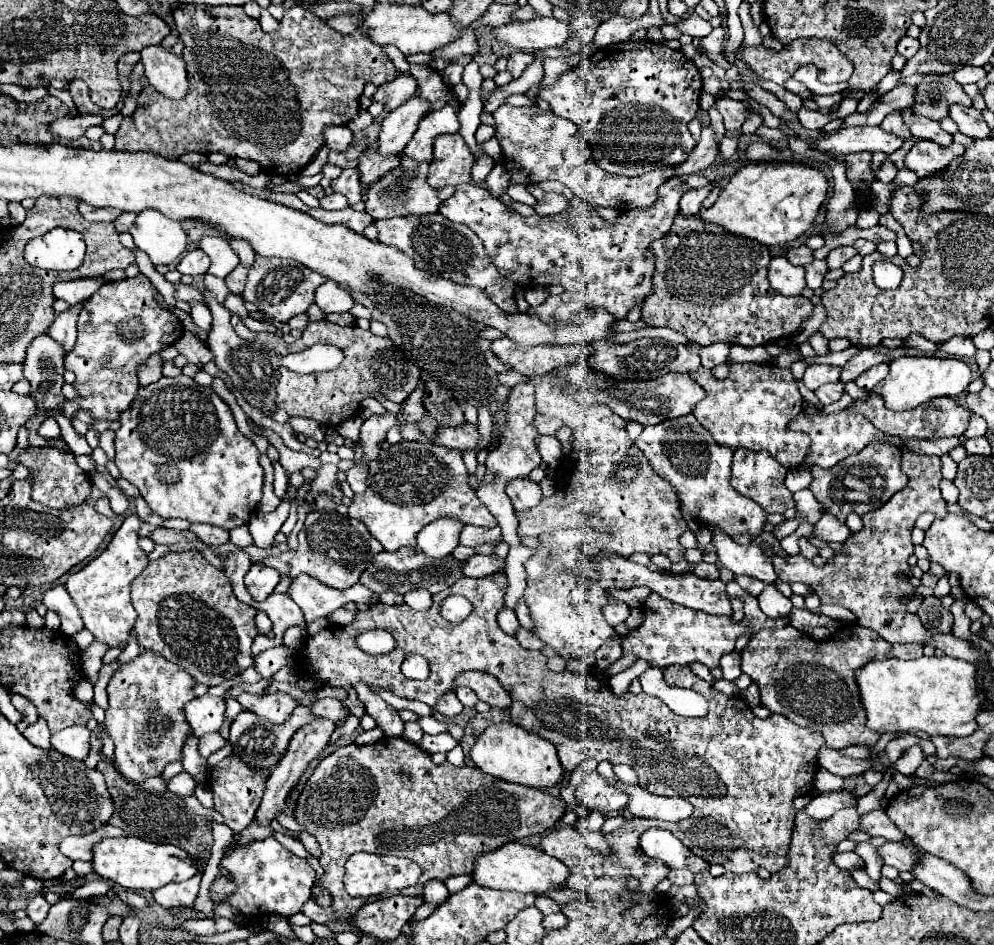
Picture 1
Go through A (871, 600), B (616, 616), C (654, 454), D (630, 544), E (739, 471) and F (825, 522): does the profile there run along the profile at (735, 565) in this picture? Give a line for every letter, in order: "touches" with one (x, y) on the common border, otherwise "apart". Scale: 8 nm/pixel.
A: touches (771, 561)
B: apart
C: touches (721, 531)
D: apart
E: apart
F: apart

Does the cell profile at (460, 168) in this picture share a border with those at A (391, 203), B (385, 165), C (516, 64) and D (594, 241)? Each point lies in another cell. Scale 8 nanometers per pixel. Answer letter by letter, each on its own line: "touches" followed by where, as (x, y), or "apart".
A: touches (432, 187)
B: apart
C: apart
D: touches (464, 184)

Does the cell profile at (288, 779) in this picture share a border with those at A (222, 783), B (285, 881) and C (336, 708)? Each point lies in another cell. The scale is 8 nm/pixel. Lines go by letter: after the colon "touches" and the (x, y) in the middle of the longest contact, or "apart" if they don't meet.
A: touches (260, 804)
B: touches (249, 844)
C: touches (327, 718)

